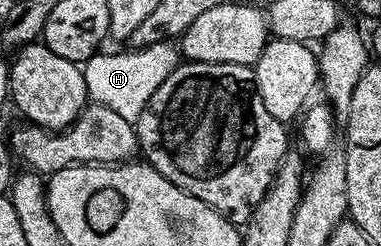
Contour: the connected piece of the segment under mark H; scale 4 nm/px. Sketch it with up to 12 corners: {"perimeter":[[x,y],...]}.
{"perimeter":[[172,41],[97,53],[89,100],[135,124],[181,62]]}

